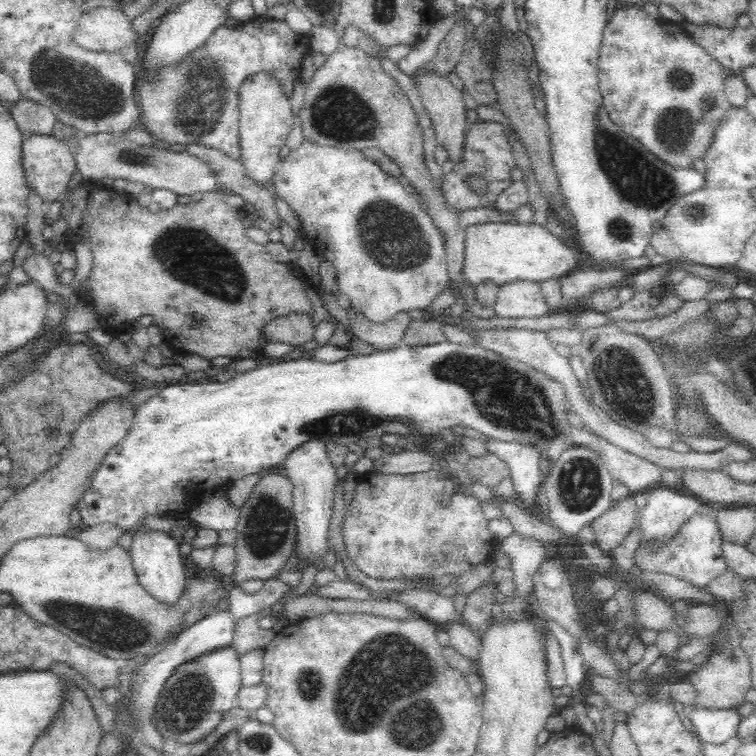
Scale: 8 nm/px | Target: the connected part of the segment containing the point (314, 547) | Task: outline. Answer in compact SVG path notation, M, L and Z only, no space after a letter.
M318 436L304 441L288 454L282 465L294 485L294 515L301 533L301 542L296 548L296 554L298 553L301 558L309 562L320 564L330 545L326 540L328 527L331 524L328 521L332 514L336 483L341 476L330 467L325 443Z

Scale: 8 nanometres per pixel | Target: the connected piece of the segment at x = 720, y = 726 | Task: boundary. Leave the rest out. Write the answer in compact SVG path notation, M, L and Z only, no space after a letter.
M739 707L720 710L696 710L690 714L692 724L698 730L702 741L718 746L736 735L743 718Z

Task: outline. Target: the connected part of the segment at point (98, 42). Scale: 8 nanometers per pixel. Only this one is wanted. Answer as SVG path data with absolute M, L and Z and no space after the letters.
M102 6L82 12L71 32L74 45L83 50L112 52L122 48L126 42L134 45L136 35L128 30L128 19L120 10Z

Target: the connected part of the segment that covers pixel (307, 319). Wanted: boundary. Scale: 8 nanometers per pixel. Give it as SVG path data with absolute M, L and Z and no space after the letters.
M292 311L288 314L273 318L263 334L270 341L291 344L298 350L309 340L314 338L313 311Z

